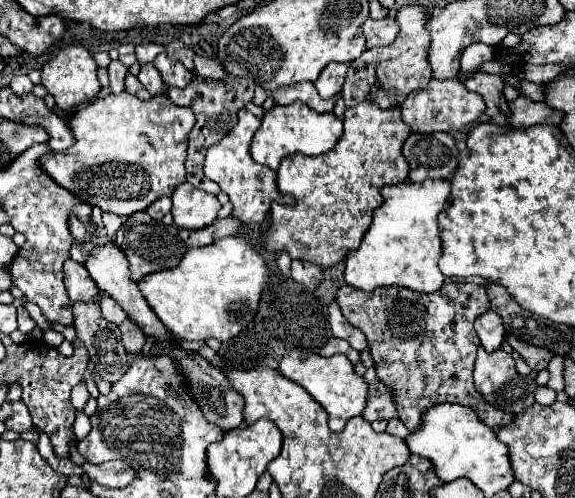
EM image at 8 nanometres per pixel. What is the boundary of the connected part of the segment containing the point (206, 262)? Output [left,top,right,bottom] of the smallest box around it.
[137,236,269,342]

